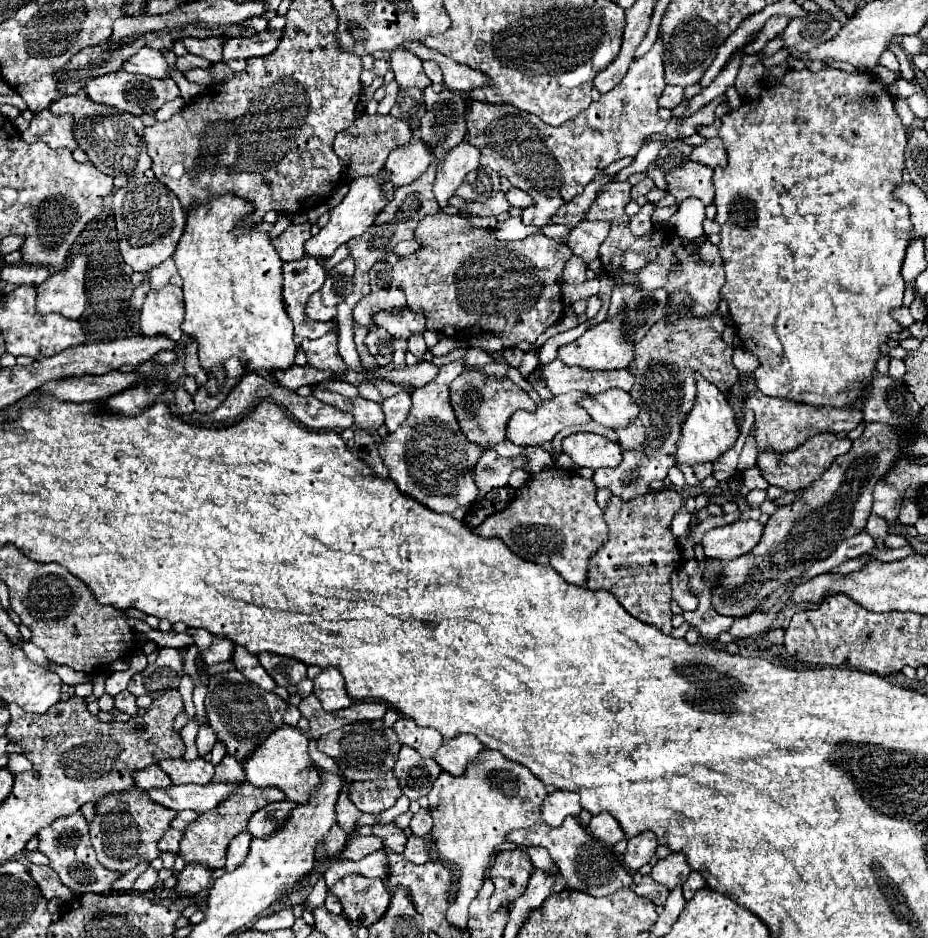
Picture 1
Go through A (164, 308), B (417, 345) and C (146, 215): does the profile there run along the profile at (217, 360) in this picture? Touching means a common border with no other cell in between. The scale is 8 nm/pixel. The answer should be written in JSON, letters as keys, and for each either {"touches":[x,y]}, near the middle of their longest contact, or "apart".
{"A":{"touches":[184,312]},"B":"apart","C":{"touches":[180,236]}}

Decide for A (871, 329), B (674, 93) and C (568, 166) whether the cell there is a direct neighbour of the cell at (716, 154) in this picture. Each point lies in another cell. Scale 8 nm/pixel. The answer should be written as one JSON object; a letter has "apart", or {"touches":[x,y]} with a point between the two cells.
{"A":{"touches":[725,152]},"B":"apart","C":"apart"}

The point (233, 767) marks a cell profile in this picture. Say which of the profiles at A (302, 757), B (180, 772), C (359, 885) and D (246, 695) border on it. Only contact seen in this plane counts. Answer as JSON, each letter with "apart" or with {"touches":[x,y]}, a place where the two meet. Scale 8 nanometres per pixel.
{"A":{"touches":[244,772]},"B":{"touches":[212,774]},"C":"apart","D":{"touches":[234,758]}}

